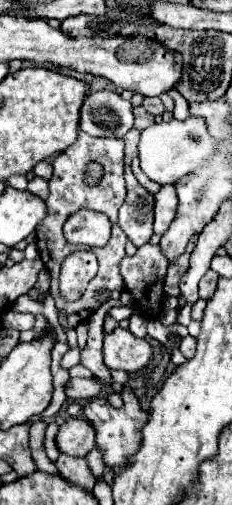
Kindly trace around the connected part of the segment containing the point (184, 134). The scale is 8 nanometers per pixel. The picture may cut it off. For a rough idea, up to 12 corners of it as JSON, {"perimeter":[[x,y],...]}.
{"perimeter":[[200,117],[154,123],[140,137],[140,167],[174,185],[216,155]]}

